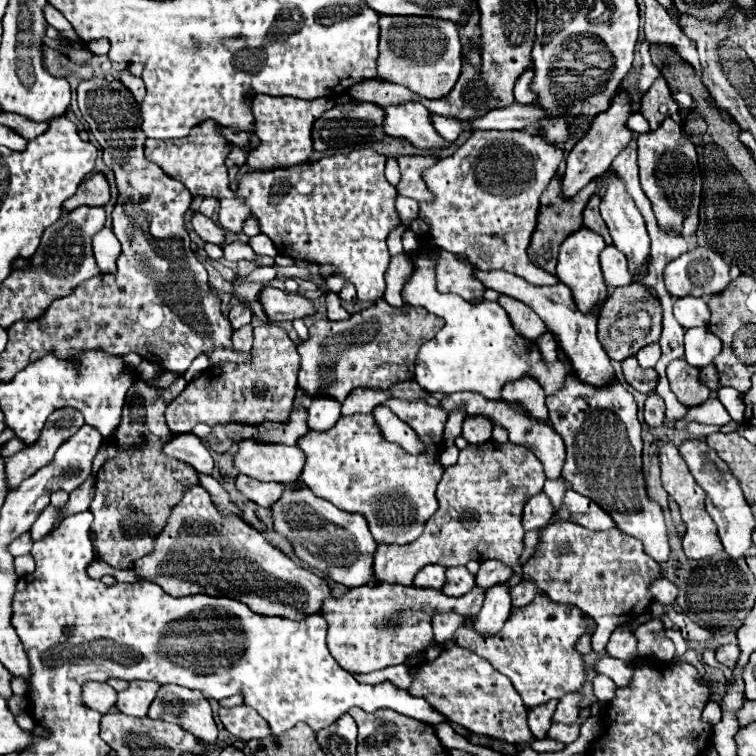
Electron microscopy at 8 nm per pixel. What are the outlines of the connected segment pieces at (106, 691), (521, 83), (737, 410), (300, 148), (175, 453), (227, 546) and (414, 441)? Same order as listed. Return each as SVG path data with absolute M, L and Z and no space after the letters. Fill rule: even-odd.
M86 683L84 685L84 693L82 693L82 701L84 705L100 711L100 713L108 713L114 709L116 705L116 691L108 685L108 683Z
M528 69L518 81L516 81L516 87L514 87L514 97L516 97L516 103L520 105L530 105L534 101L534 93L530 91L530 81L532 81L532 69Z
M720 387L716 391L716 397L728 409L732 421L736 421L736 423L742 423L744 421L744 401L742 401L742 393L738 393L734 387Z
M256 95L252 101L252 115L256 119L254 135L260 139L260 145L248 153L248 167L258 171L270 169L286 169L292 165L300 165L310 161L314 153L312 125L314 121L334 107L334 99L296 99L296 97L272 97L272 95Z
M186 433L186 435L178 435L174 437L172 443L166 443L162 447L164 455L168 457L174 457L174 459L180 459L188 465L192 465L196 471L200 473L212 473L212 457L208 453L208 449L200 443L198 437L194 437L192 433Z
M192 485L184 489L180 503L170 511L170 519L164 531L156 535L154 551L142 559L136 559L132 571L140 581L156 583L172 597L184 597L196 593L224 595L246 603L254 613L278 615L286 619L302 619L304 615L320 611L322 601L330 595L330 589L322 577L314 575L306 567L296 565L290 557L286 557L282 551L272 547L262 537L262 533L258 533L254 527L244 523L240 517L222 515L214 505L212 495L202 485Z
M376 405L372 415L380 433L388 443L400 445L410 455L424 455L426 445L420 443L420 437L408 427L408 423L398 419L398 415L394 415L386 405Z

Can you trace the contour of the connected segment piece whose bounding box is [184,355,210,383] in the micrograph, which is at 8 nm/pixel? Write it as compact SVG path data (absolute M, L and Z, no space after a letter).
M200 355L200 357L196 357L194 359L194 363L188 367L188 371L184 373L184 379L190 383L190 381L194 381L204 369L208 369L210 367L210 363L208 363L208 355Z

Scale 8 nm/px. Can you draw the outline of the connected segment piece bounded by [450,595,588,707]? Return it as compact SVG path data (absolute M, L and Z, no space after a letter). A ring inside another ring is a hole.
M538 595L528 607L512 609L512 615L504 623L500 635L484 637L476 635L472 627L460 627L456 631L456 639L452 639L450 645L470 649L472 653L490 661L496 671L512 681L524 699L524 705L534 707L550 699L560 699L568 691L578 691L586 683L588 673L584 659L580 651L576 651L576 643L588 627L586 619L588 617L580 609L552 603L548 595Z

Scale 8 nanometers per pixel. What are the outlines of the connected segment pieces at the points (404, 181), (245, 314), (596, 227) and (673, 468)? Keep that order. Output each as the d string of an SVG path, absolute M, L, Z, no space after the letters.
M402 155L396 161L398 161L400 173L402 173L400 183L396 185L398 195L416 199L418 203L434 199L432 191L424 183L422 171L428 169L428 167L432 167L432 165L436 165L438 157L436 155Z
M237 303L230 309L228 319L230 319L230 323L232 323L236 329L240 329L242 325L248 325L248 323L251 323L252 316L253 314L250 307L243 303Z
M592 195L590 201L588 201L588 205L586 205L586 209L584 209L584 227L600 233L604 237L604 241L610 245L612 243L612 237L608 233L608 227L604 223L602 215L600 215L598 205L600 205L600 195Z
M668 443L668 445L664 445L660 449L660 471L662 471L662 485L668 491L668 495L678 503L680 513L682 513L682 519L686 523L687 530L682 540L685 555L691 560L704 561L720 553L722 551L722 543L718 539L716 525L714 525L712 517L708 515L708 511L704 507L706 493L702 491L702 487L690 475L684 459L678 453L678 447L674 447L674 445Z

